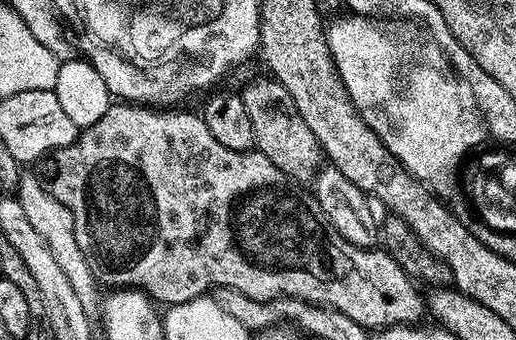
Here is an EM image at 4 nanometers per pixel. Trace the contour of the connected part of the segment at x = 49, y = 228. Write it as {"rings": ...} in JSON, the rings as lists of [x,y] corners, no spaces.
{"rings":[[[26,169],[19,174],[16,197],[24,208],[28,221],[36,228],[36,233],[40,233],[44,241],[48,241],[48,249],[52,249],[52,257],[56,257],[60,269],[64,269],[64,277],[72,281],[72,289],[76,289],[83,303],[93,304],[94,287],[96,288],[94,270],[84,257],[84,249],[80,249],[80,244],[76,241],[76,225],[72,221],[72,213],[60,201],[56,201],[56,197],[52,197],[52,193],[48,193],[48,189],[42,186],[41,178],[30,171],[33,170]]]}

